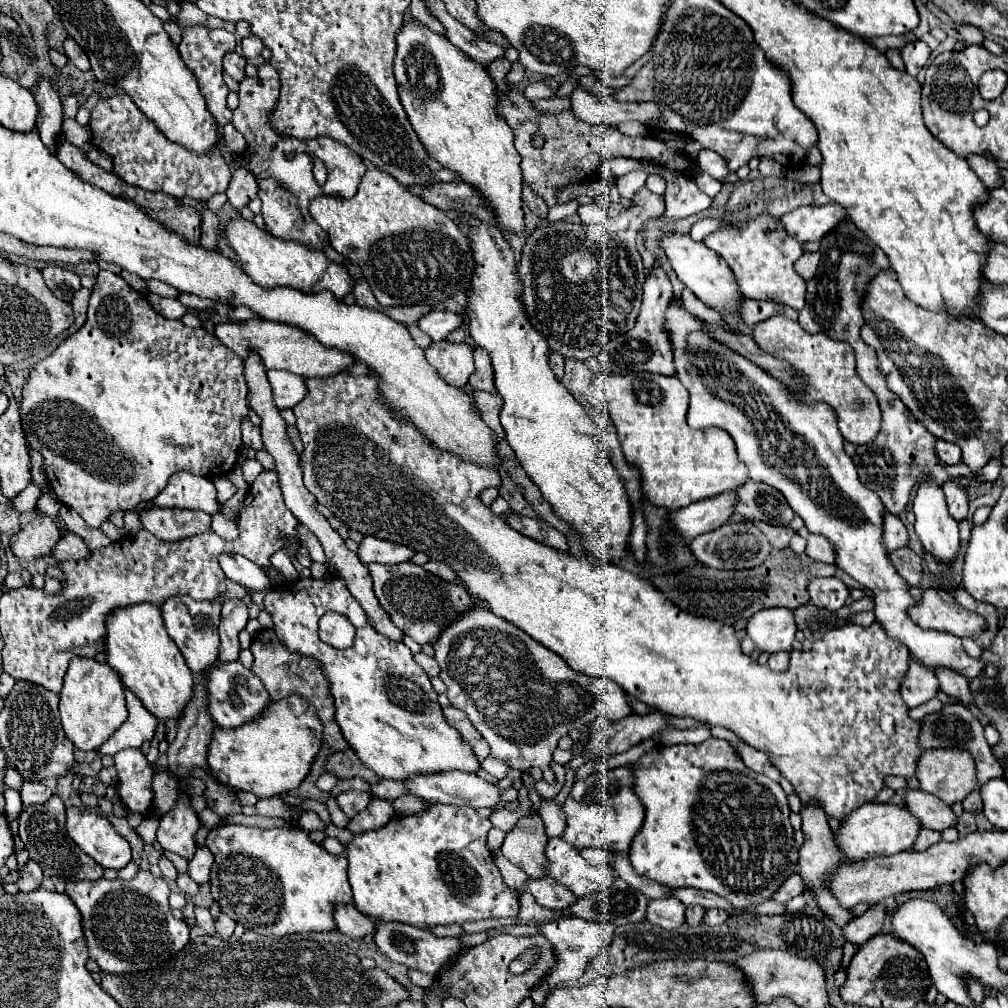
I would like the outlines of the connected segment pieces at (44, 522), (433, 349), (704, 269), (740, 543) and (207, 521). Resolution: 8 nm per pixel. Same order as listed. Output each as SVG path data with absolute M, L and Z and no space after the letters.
M38 518L36 522L26 524L20 532L10 538L10 550L24 560L36 560L48 556L52 546L58 542L60 532L48 518Z
M448 340L432 342L426 350L426 360L438 370L438 374L452 386L464 388L474 372L474 348L466 342L456 344Z
M668 232L660 236L660 248L664 250L666 258L670 260L670 266L674 268L676 276L684 286L688 286L704 304L716 308L716 310L730 310L738 314L738 302L740 292L736 290L736 282L732 282L732 272L728 272L728 266L722 258L718 258L716 252L708 250L704 242L694 242L688 234Z
M724 524L712 532L706 532L692 540L690 550L694 558L710 568L720 570L748 570L766 562L772 546L768 538L752 524Z
M150 508L140 516L142 526L162 540L182 540L210 530L212 514L200 510Z

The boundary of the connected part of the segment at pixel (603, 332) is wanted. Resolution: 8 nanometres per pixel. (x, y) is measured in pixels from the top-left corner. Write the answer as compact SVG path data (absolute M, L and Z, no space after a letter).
M646 186L638 190L628 208L618 216L606 220L598 226L556 222L550 226L536 228L524 244L522 260L518 266L518 276L524 284L524 306L532 326L548 340L552 352L564 358L586 360L600 354L600 346L620 334L626 334L634 324L642 308L642 286L644 286L644 266L636 248L636 236L640 226L648 218L656 218L664 212L664 198L652 194Z

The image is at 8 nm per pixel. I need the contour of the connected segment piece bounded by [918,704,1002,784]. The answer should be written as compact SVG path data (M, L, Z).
M944 704L942 710L926 714L920 720L920 734L918 734L918 746L922 750L938 750L938 748L958 748L958 750L966 750L974 756L976 762L976 776L978 782L984 784L990 778L998 778L1002 776L1002 768L996 762L990 744L984 738L984 728L980 724L980 720L964 706L964 704Z

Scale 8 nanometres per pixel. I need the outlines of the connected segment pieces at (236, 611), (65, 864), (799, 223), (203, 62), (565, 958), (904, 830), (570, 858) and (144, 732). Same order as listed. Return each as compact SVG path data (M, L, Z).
M230 598L222 606L222 622L218 626L220 630L220 658L218 662L230 662L238 660L240 644L238 644L238 632L246 628L249 620L248 606L242 599Z
M52 796L44 806L36 808L24 808L20 814L20 832L18 836L24 842L24 848L30 852L30 860L34 860L44 876L56 876L62 878L64 882L80 882L80 880L100 880L104 874L102 866L92 862L70 838L64 828L66 822L66 812L64 812L64 802L58 796Z
M812 204L786 212L780 220L784 230L800 244L804 244L810 240L820 240L828 230L836 228L844 218L846 212L840 204L824 204L824 206Z
M204 26L186 28L182 32L182 42L178 46L178 52L182 54L182 60L196 74L200 92L204 94L204 98L208 102L208 110L214 114L214 118L216 118L216 122L218 122L220 128L226 122L232 120L232 110L226 104L228 86L222 80L222 58L224 58L226 52L232 52L234 48L236 48L236 38L234 38L232 32L228 32L228 30L210 30L210 28L204 28Z
M560 918L560 920L538 926L538 932L554 948L556 962L554 962L552 970L546 974L546 980L554 986L554 984L560 984L560 982L580 978L584 974L584 968L590 962L590 958L596 952L600 952L608 942L612 942L614 926L612 924L596 924L596 922L588 922L588 920L582 920L582 918Z
M868 802L856 808L854 812L850 812L842 820L840 828L834 832L834 844L838 846L846 862L858 862L858 860L874 858L874 856L892 856L900 850L912 848L912 844L916 842L918 830L920 830L920 824L902 806Z
M560 838L548 840L544 856L544 876L568 888L576 898L606 890L614 882L614 876L608 868L596 868L588 864L578 850L574 850Z
M124 690L126 694L126 708L128 708L128 720L98 748L98 756L114 756L120 750L126 748L140 748L144 742L152 740L154 730L158 726L158 718L150 714L142 702L130 692Z

